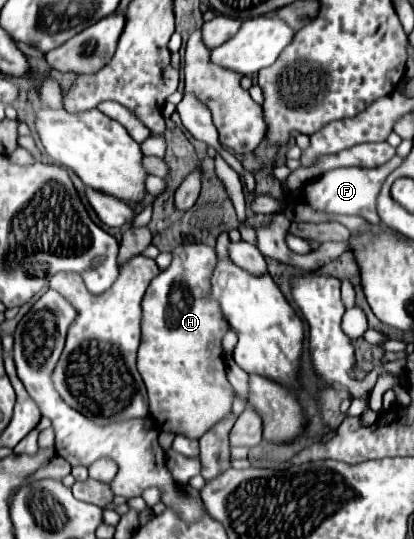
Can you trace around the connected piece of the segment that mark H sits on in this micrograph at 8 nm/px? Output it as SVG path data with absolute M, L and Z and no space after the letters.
M202 243L178 245L172 249L172 263L158 277L150 281L150 287L142 299L142 341L138 349L138 371L148 389L150 413L156 425L164 431L188 435L200 439L222 415L232 409L232 385L226 379L226 367L220 341L230 329L216 303L210 303L210 275L214 271L216 251Z

